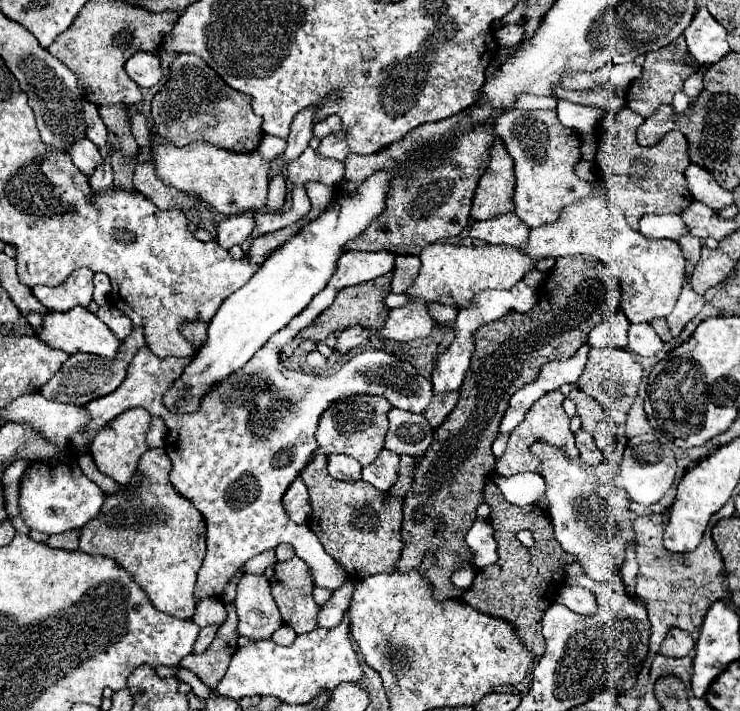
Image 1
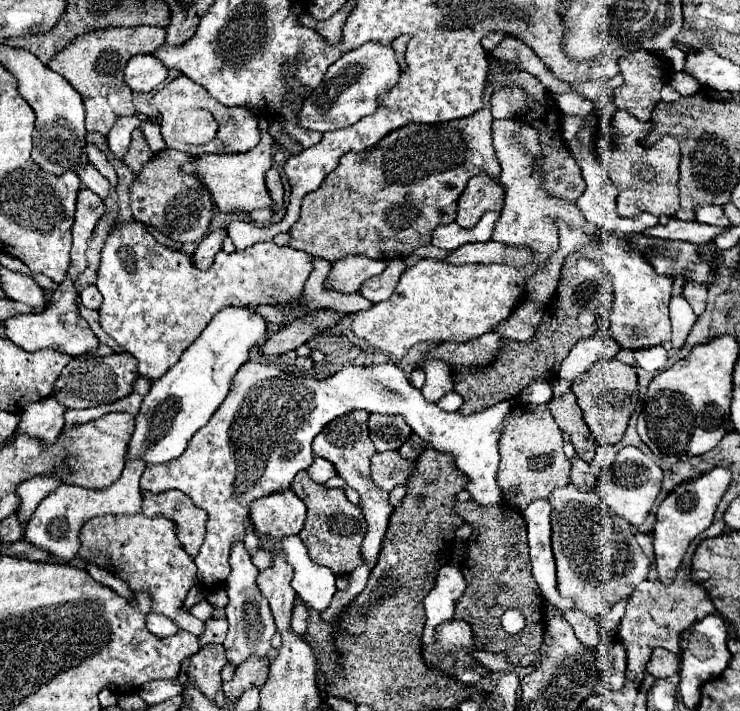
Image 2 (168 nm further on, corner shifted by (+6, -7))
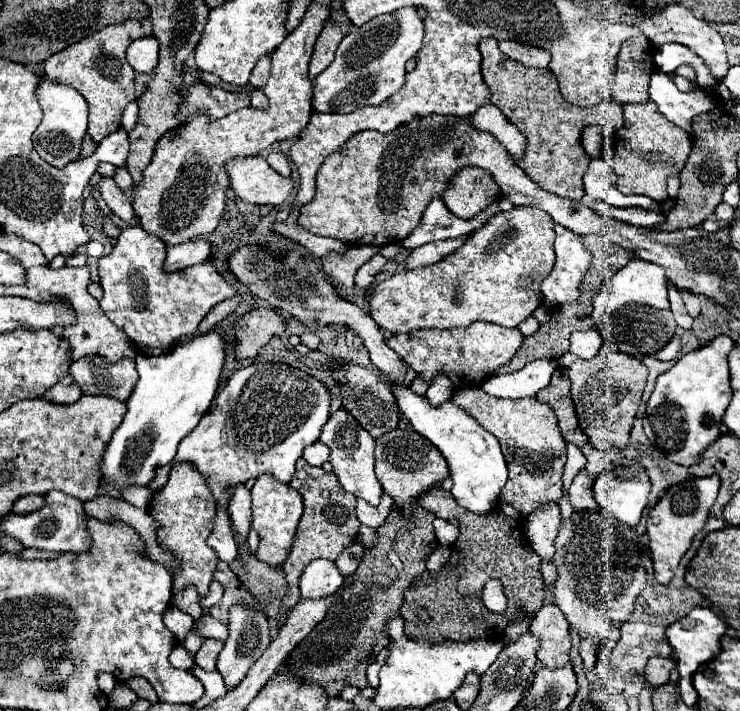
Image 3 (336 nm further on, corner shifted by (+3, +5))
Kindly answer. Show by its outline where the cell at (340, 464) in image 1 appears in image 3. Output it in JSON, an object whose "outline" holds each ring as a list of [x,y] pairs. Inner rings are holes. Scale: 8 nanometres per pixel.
{"outline":[[[315,442],[311,446],[307,446],[303,450],[303,458],[311,464],[311,466],[323,466],[329,460],[329,448],[323,442]]]}

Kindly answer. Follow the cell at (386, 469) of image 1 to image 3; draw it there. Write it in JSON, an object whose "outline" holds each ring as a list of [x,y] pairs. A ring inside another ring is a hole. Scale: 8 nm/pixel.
{"outline":[[[395,428],[377,438],[375,476],[383,492],[393,498],[393,506],[403,508],[407,514],[413,514],[413,510],[409,510],[411,502],[429,488],[439,488],[449,476],[449,468],[439,450],[429,440],[419,436],[413,428]]]}

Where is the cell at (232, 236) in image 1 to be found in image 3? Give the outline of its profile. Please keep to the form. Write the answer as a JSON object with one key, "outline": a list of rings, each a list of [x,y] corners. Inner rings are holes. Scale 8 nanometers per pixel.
{"outline":[[[195,240],[179,246],[167,248],[165,272],[177,272],[195,264],[203,264],[211,254],[211,244],[205,240]]]}

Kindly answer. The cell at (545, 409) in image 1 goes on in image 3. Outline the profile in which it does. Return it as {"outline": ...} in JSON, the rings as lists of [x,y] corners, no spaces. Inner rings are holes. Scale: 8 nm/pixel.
{"outline":[[[481,388],[457,390],[451,402],[471,414],[501,444],[509,468],[507,484],[499,496],[499,508],[505,516],[525,520],[539,504],[559,504],[563,496],[561,474],[565,466],[565,440],[557,428],[555,412],[547,404],[535,398],[503,400],[487,396]]]}

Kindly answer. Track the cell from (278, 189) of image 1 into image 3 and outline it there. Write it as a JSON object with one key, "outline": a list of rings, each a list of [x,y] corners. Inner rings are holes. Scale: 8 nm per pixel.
{"outline":[[[271,152],[271,154],[267,156],[267,162],[269,162],[269,166],[271,166],[275,172],[287,176],[287,158],[285,158],[285,154],[281,154],[281,152]]]}

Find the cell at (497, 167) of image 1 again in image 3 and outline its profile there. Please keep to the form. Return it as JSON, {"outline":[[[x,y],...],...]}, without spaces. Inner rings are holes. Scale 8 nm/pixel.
{"outline":[[[467,166],[459,170],[453,180],[449,180],[447,190],[443,192],[445,206],[463,220],[469,220],[483,212],[489,204],[501,198],[501,190],[491,180],[491,174],[483,168]]]}

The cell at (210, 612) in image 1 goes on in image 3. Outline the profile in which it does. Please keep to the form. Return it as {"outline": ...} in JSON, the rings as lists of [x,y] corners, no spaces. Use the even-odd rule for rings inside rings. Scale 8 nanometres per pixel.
{"outline":[[[175,464],[169,472],[167,484],[161,490],[153,492],[147,512],[159,522],[159,544],[179,560],[179,570],[173,574],[172,591],[175,593],[183,590],[183,586],[195,586],[199,596],[205,596],[219,562],[215,550],[205,542],[211,534],[213,518],[217,512],[217,504],[211,496],[211,490],[207,488],[205,476],[193,464]]]}

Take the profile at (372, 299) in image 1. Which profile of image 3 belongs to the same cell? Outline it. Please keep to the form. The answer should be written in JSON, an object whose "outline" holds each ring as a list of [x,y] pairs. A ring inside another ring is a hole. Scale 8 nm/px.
{"outline":[[[255,308],[243,314],[235,322],[235,358],[237,360],[253,360],[261,346],[265,346],[271,336],[279,336],[285,332],[283,318],[269,308]]]}

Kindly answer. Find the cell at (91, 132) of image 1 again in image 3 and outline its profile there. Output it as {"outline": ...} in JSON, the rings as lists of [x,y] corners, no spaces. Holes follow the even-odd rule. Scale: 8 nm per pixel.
{"outline":[[[123,166],[123,168],[117,168],[117,172],[115,172],[115,176],[113,176],[113,180],[117,182],[117,186],[125,192],[125,190],[129,190],[131,186],[133,186],[133,180],[131,180],[131,174],[127,172],[127,168]]]}

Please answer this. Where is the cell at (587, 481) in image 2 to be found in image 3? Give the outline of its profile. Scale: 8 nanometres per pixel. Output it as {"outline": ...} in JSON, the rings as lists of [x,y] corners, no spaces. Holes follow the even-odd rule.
{"outline":[[[581,470],[569,488],[569,502],[575,512],[595,512],[597,510],[591,486],[593,486],[593,478],[585,470]]]}

